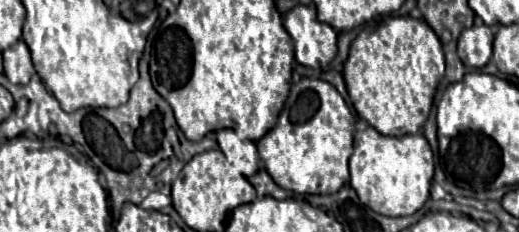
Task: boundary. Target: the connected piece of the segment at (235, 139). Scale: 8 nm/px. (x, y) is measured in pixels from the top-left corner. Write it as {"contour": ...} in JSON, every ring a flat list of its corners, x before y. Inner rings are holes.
{"contour":[[219,130,217,132,217,144,219,150,227,156,227,160,243,174,243,176,253,176,261,168,261,160,257,154,255,142,241,138,235,130]]}

